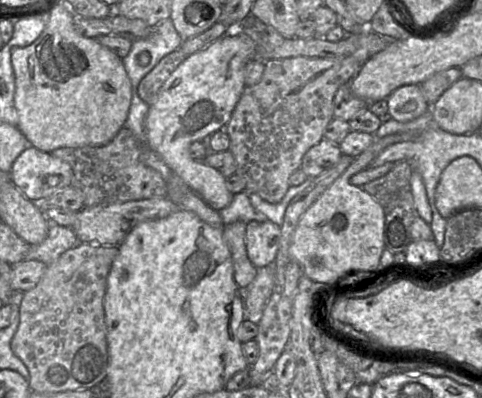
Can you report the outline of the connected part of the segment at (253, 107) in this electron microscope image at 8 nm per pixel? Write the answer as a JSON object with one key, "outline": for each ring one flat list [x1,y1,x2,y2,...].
{"outline":[[358,49,348,56,339,56,334,58,318,58,318,57,290,57,285,59,274,59,265,61,265,69,261,80,254,86,245,87,243,93,237,102,230,120,226,124,226,133,230,138,229,151,232,153,236,161,236,174,242,177,246,182,246,188,256,193,263,200,269,203,278,203,281,201,289,188,289,177,297,169,301,167,301,161,305,153,314,145,324,139,324,131,327,125,334,119,333,116,333,100,338,88,345,83,350,83,354,76,358,73,361,66,369,59,367,50]]}

